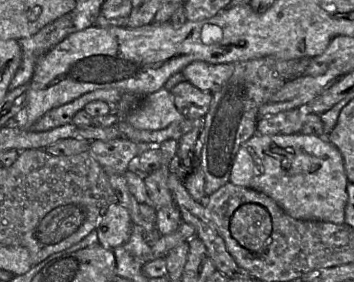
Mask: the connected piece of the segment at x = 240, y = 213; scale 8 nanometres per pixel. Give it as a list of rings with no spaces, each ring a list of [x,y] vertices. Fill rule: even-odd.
[[[244,203],[230,218],[232,237],[244,248],[258,251],[265,247],[272,232],[272,220],[265,207],[257,203]]]

